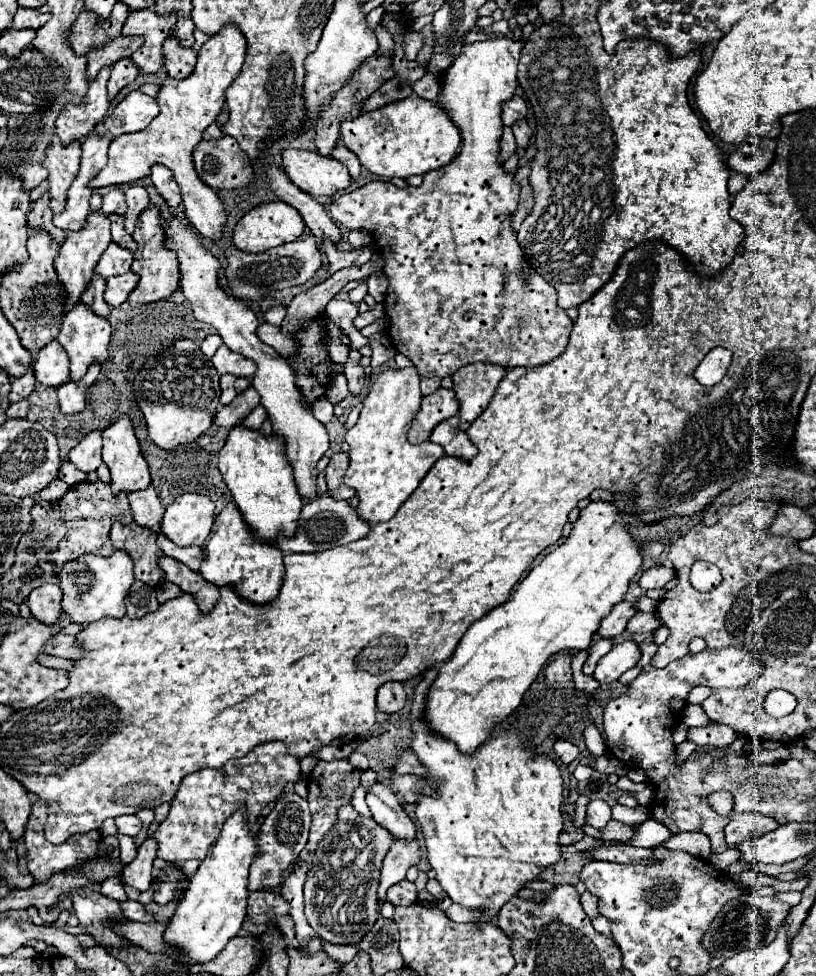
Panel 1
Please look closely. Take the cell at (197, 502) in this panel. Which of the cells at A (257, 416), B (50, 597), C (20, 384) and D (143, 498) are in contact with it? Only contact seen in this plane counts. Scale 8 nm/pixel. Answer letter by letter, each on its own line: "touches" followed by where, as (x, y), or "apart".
A: apart
B: apart
C: apart
D: touches (161, 518)

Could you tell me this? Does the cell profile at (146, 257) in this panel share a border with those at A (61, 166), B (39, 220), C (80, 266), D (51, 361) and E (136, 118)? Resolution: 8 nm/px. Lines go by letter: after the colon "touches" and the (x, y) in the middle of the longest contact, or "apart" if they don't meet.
A: apart
B: apart
C: apart
D: apart
E: apart

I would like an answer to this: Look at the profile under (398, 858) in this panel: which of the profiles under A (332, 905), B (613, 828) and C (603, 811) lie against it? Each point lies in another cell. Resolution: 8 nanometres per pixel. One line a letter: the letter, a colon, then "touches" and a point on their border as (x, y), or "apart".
A: touches (379, 873)
B: apart
C: apart

